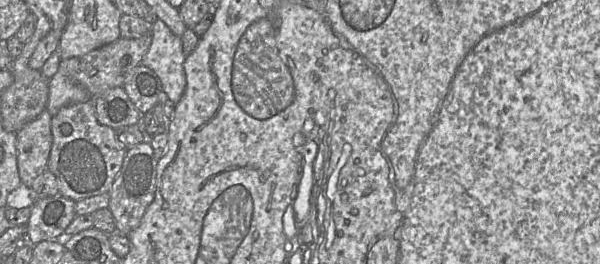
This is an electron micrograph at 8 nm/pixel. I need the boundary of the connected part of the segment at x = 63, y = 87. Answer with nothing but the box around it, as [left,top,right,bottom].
[46,72,91,116]

